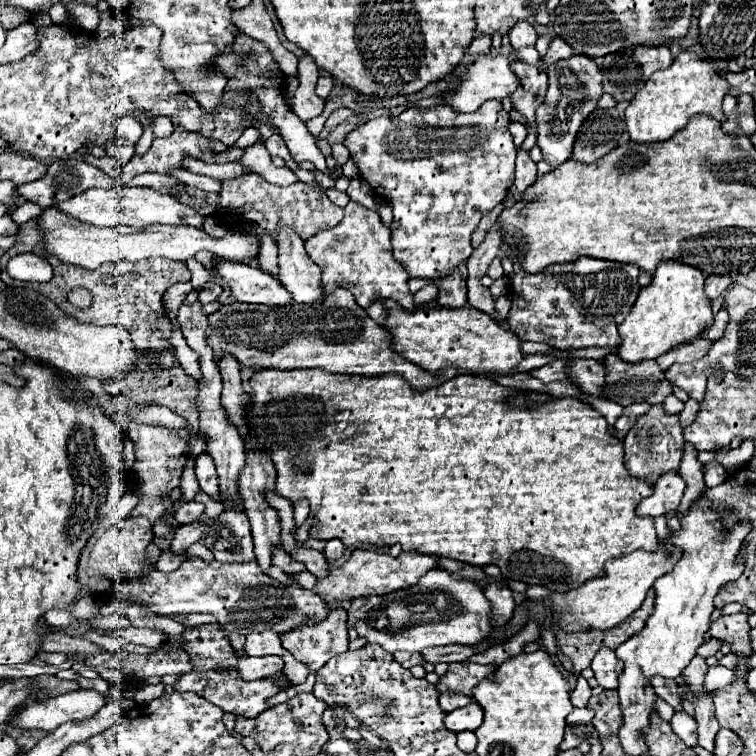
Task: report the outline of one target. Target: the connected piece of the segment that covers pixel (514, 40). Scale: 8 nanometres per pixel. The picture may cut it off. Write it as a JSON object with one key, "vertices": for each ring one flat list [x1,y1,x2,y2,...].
{"vertices":[[518,22,512,30,510,30,510,44,512,48,522,48,522,46,534,46,538,32,534,30,534,26,530,22]]}

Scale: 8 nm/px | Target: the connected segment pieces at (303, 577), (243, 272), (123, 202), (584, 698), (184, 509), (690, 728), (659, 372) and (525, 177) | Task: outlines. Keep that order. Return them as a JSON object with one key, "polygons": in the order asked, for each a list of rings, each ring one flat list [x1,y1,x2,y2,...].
{"polygons":[[[300,572,300,574,292,574,290,576,294,582,298,582,302,588,306,588,306,590,310,590,310,588,314,588,314,582,316,582,316,576,314,574,310,574,310,572]],[[218,262,214,268,218,276,230,284,236,302,266,306,288,306,292,302,290,292,280,284,280,280,260,268,236,262]],[[116,184,114,188,92,188,88,192,82,192,70,200,64,200,62,204,56,206,58,210,62,210,64,214,70,214,74,218,78,218,80,222,98,226,98,228,108,228,108,226,132,226,136,230,144,230,150,224,186,224,186,226,194,226,194,228,202,228,204,218,200,216,200,212,192,206,182,204,178,198,170,196,170,194,162,194,158,190,152,188,130,188,130,186,122,186]],[[578,676,578,682,576,682,576,690,572,692,572,704,574,706,586,706,588,700,592,696,592,688,588,686,586,678,584,676]],[[184,502,176,512,174,512,174,518,180,522,180,524,190,524,190,520,198,520,204,512,204,504,198,504,198,502]],[[680,710,680,712,676,712,676,714,672,716,670,724,672,724,676,736,684,740,684,744,688,744,688,746,698,746,698,724,696,724,694,716,690,716,690,714,686,714,684,710]],[[610,354,604,360,606,378,602,388,602,398,612,400,620,406,630,406,634,402,648,402,648,404,662,404,668,394,672,394,672,384,666,380,664,370,658,366,656,360,644,360,642,364,626,364,620,360,618,354]],[[518,148,518,156,516,156,516,180,510,188,510,192,518,198,528,186,532,186,536,180,536,164,532,162,532,158,528,156,526,150]]]}

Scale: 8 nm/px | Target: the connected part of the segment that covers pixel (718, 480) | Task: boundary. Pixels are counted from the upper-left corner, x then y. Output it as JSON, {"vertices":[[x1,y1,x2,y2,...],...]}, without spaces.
{"vertices":[[718,462,704,464,704,482,706,482,708,488,722,484,726,480,726,476,728,476,728,472,724,470,722,464,718,464]]}

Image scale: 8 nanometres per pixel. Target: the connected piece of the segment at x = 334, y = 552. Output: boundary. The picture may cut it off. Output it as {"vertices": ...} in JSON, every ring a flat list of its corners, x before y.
{"vertices":[[328,540,324,548,324,556,330,560,338,560,344,554,344,544,340,540]]}

